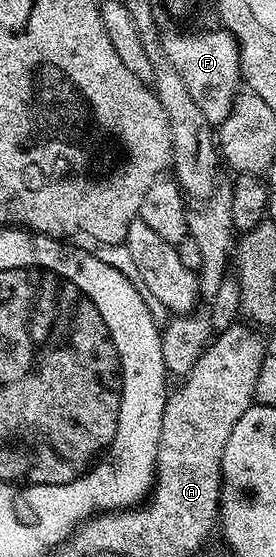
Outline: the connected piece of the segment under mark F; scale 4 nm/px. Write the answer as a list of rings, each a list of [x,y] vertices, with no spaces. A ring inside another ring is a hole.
[[[175,30],[163,35],[164,51],[184,80],[193,101],[200,106],[211,126],[220,126],[232,114],[234,99],[243,83],[238,42],[231,32],[181,32]],[[239,84],[239,85],[238,85]]]

